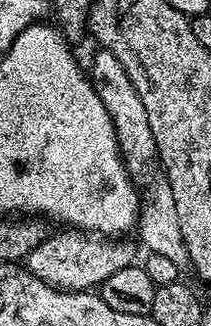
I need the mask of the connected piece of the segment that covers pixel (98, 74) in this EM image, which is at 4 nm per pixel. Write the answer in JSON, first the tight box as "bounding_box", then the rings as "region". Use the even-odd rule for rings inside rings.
{"bounding_box":[90,48,189,268],"region":[[[103,48],[97,51],[92,58],[90,78],[93,83],[98,84],[100,99],[114,124],[114,132],[124,165],[127,166],[129,175],[133,179],[139,182],[140,178],[142,201],[138,215],[138,231],[140,230],[140,238],[144,241],[145,251],[166,256],[179,268],[187,267],[189,265],[188,253],[186,244],[182,240],[178,208],[174,204],[168,178],[157,169],[156,141],[150,132],[150,120],[146,116],[146,108],[142,108],[142,100],[138,92],[134,90],[134,84],[130,84],[130,76],[126,76],[126,68],[118,64],[118,56],[114,56],[109,50]],[[142,185],[144,185],[144,190]]]}

